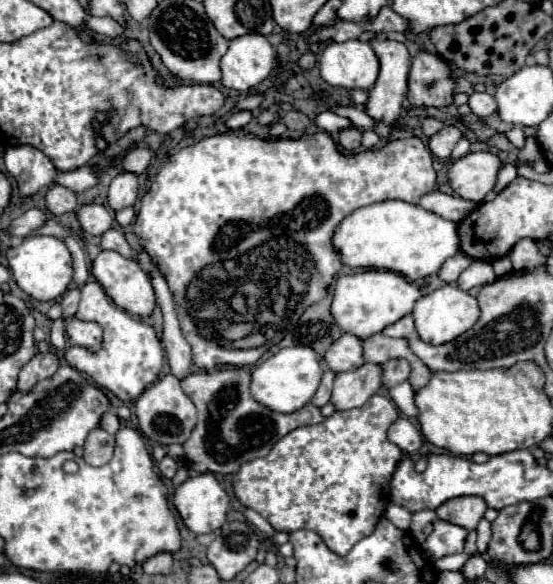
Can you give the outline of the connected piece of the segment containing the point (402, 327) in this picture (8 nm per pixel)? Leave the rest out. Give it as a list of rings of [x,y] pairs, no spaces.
[[[405,315],[405,317],[399,319],[397,323],[389,325],[387,329],[383,329],[383,335],[387,335],[387,337],[405,337],[405,339],[407,339],[413,331],[415,331],[413,317],[411,317],[411,315]]]

